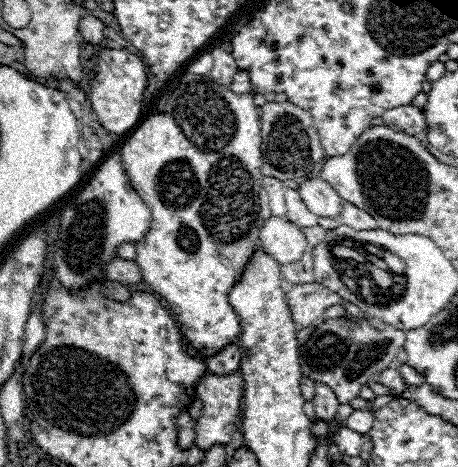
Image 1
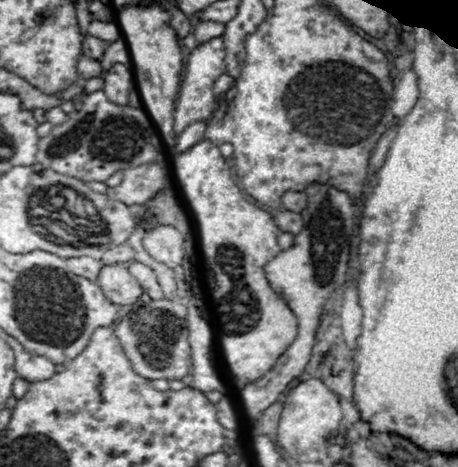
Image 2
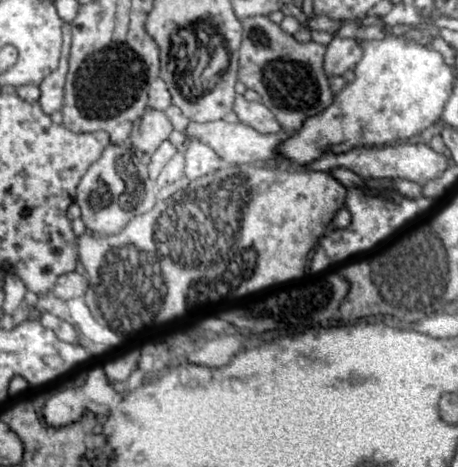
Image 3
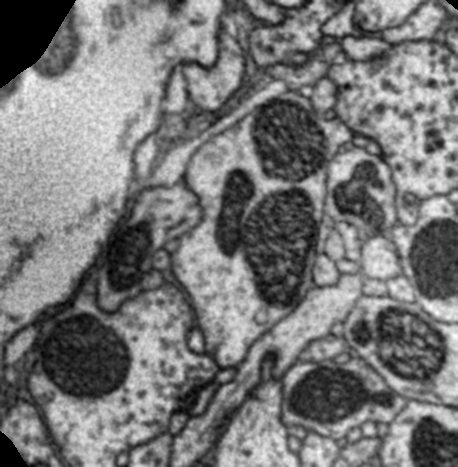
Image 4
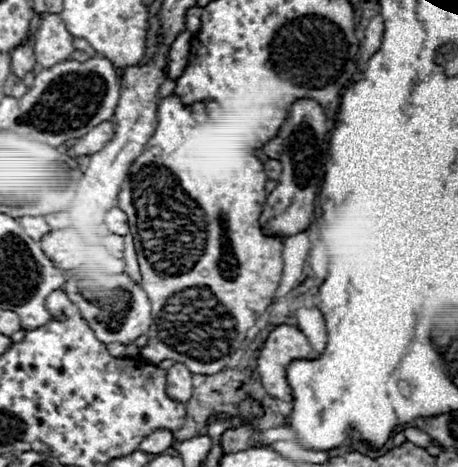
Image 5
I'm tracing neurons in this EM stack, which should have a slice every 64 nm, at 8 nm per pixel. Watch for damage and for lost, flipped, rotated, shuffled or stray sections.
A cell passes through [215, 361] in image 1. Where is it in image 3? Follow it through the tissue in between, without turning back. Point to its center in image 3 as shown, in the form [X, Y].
[348, 178]

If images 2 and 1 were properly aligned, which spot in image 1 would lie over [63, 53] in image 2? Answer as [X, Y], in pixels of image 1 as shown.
[384, 440]

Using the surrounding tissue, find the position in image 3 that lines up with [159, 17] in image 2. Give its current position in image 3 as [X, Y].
[433, 95]

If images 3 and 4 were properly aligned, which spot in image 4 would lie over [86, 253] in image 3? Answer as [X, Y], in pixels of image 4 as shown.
[337, 129]

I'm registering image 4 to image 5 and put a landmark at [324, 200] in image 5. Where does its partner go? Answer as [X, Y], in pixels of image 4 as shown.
[124, 213]

